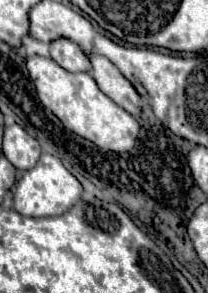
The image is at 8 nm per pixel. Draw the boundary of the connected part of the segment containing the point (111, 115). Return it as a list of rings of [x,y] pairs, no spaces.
[[[29,57],[27,69],[35,83],[41,105],[53,111],[65,129],[95,143],[101,151],[107,153],[127,153],[133,149],[141,129],[139,121],[133,115],[129,115],[123,107],[113,103],[105,93],[101,93],[101,89],[89,73],[69,73],[63,67],[59,67],[53,59],[45,57]]]

